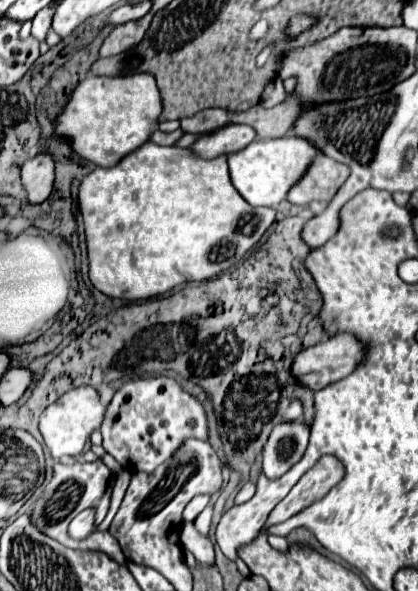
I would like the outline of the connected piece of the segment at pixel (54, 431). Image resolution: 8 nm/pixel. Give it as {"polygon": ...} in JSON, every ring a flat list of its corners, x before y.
{"polygon":[[92,386,72,388,64,396,60,396,54,404,50,404,40,418,40,432,44,436,44,442,46,442,52,458,78,456,84,450,84,444,90,438,90,434,96,428,100,428,106,408,108,406,102,404,102,400,100,400,100,392,94,390]]}

